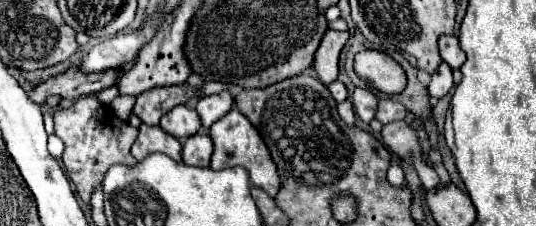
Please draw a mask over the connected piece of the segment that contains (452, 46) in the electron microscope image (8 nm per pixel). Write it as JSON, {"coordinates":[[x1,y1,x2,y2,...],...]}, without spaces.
{"coordinates":[[442,36,440,38,440,56,452,70,460,68,466,60,464,50,460,48,460,40,456,36]]}

